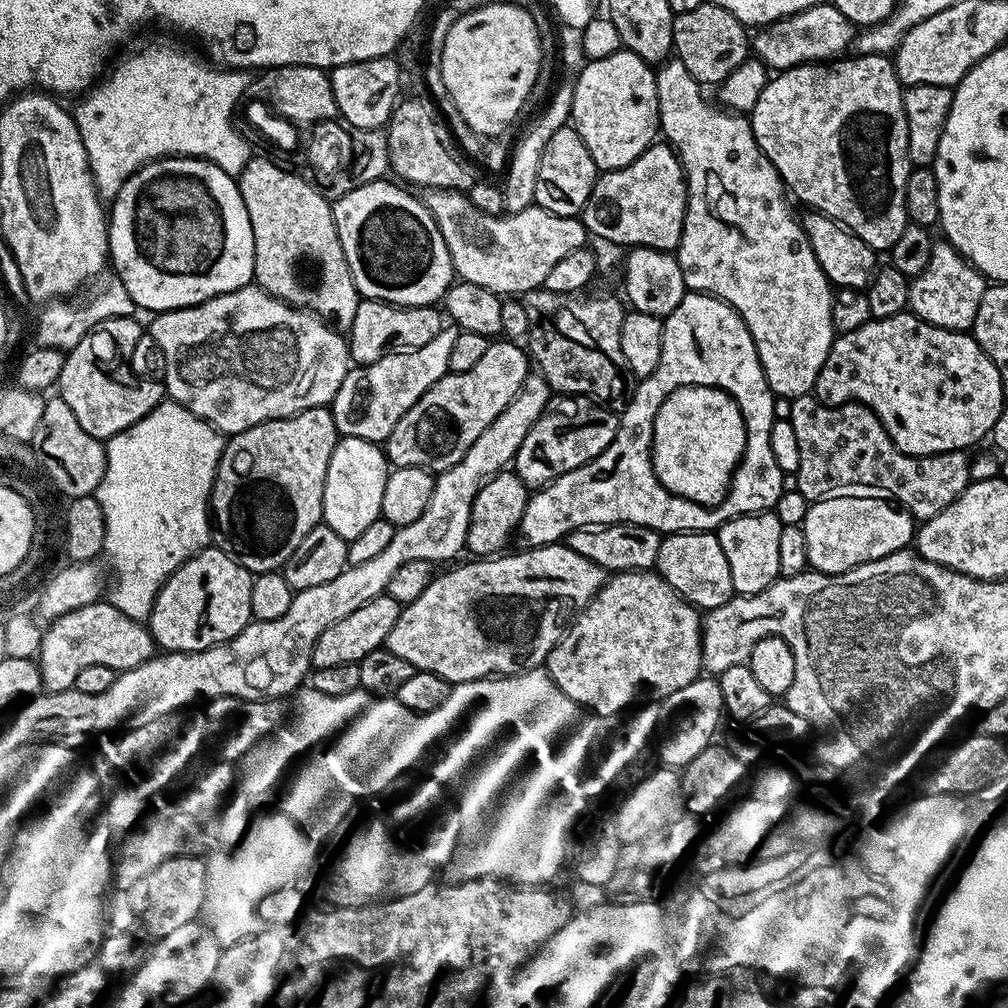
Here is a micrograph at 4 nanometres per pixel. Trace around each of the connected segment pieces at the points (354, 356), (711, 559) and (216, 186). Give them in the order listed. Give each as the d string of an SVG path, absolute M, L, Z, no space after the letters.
M361 299L354 314L354 322L347 333L348 354L356 366L373 364L391 352L403 352L410 348L421 348L438 334L442 327L442 312L439 307L401 308L386 304L383 300Z
M715 531L674 532L665 535L660 542L655 571L697 610L721 608L734 595L730 562L726 562L726 554L722 554L722 542L718 542Z
M164 156L160 160L151 160L149 164L143 164L124 183L122 190L118 190L116 199L111 201L108 220L108 255L111 263L113 265L116 263L116 272L120 275L117 276L119 283L123 284L130 294L137 309L149 308L149 313L152 314L173 312L175 308L189 308L201 304L203 300L249 287L254 280L254 230L250 226L250 214L246 214L246 206L242 202L237 177L222 170L217 164L211 164L208 160L199 160L196 156Z

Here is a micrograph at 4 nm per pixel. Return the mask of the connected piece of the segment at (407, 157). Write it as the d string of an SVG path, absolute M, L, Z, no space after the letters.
M404 98L396 105L386 125L391 171L397 172L401 176L399 179L408 186L417 184L418 187L424 188L423 190L451 188L454 192L467 193L474 183L474 177L471 170L452 153L452 148L444 137L445 125L438 115L438 108L436 112L435 107L437 108L437 105L428 98Z

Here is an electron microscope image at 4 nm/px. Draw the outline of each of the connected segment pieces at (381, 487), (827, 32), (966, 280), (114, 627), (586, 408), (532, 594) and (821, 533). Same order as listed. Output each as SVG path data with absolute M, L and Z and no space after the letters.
M339 437L323 486L323 523L346 541L362 534L371 522L381 517L382 495L385 494L389 471L387 455L375 441Z
M821 2L784 20L775 20L757 32L760 33L754 36L754 52L768 70L794 68L809 62L831 62L843 57L858 36L854 25L831 2Z
M936 242L933 243L930 263L926 270L910 283L908 308L920 320L939 328L962 332L971 329L985 287L986 277L954 245Z
M101 598L90 606L78 606L76 610L70 610L70 614L62 614L43 629L38 651L40 683L44 692L67 692L74 689L74 678L78 678L78 673L86 666L110 666L119 674L134 666L142 666L142 662L157 655L157 652L156 639L141 621L122 614L122 610Z
M557 395L549 407L530 426L514 459L514 471L529 489L539 490L562 474L590 463L610 446L616 436L618 416L613 409L586 396Z
M564 542L528 546L525 549L525 552L516 552L513 556L500 554L495 558L472 558L469 559L469 564L457 563L452 566L457 566L457 568L452 568L449 572L441 571L437 574L430 582L430 586L426 586L426 590L422 590L422 598L414 598L414 602L401 607L398 622L394 622L386 641L390 654L398 654L398 658L406 658L406 662L410 662L410 666L414 666L419 671L438 674L442 679L447 680L449 685L470 682L471 680L484 680L487 676L506 676L521 671L529 661L536 666L543 665L549 654L552 653L553 646L564 635L569 621L596 597L598 590L605 582L606 572L594 562L590 562L590 558L582 558L582 554L574 554L574 550L570 550L567 543Z
M833 494L809 503L802 527L808 568L826 576L837 576L859 564L907 549L914 536L914 517L876 494Z

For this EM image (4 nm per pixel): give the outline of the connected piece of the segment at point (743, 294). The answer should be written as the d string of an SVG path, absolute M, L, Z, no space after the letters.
M678 59L663 61L655 74L660 132L679 155L688 186L684 229L680 247L674 253L682 270L685 289L717 296L741 316L754 338L766 382L777 397L809 395L815 389L818 374L832 349L834 288L810 246L803 223L788 205L784 182L775 166L764 157L747 115L725 110L715 103L712 105L700 93L703 92L701 84Z

